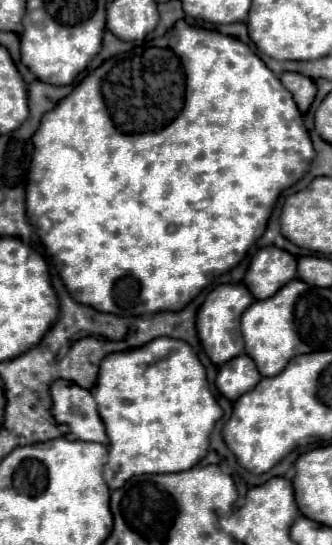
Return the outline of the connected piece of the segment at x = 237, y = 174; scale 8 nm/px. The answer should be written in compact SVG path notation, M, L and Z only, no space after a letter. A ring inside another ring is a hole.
M178 21L164 37L144 41L132 51L104 61L90 73L68 97L64 97L52 111L44 113L42 123L32 137L34 155L26 186L26 215L28 221L42 233L40 237L48 257L56 265L70 295L96 311L120 317L136 317L144 313L180 311L184 309L214 277L236 267L248 249L262 237L278 195L298 183L310 161L314 159L312 141L302 121L292 93L284 89L280 79L264 65L264 61L240 39L206 31Z

